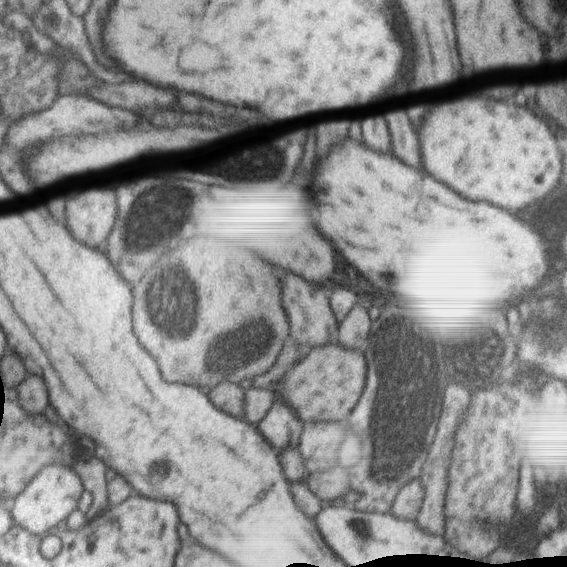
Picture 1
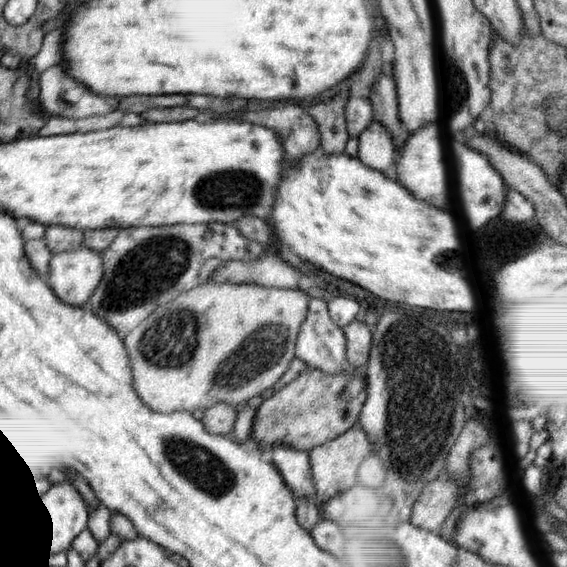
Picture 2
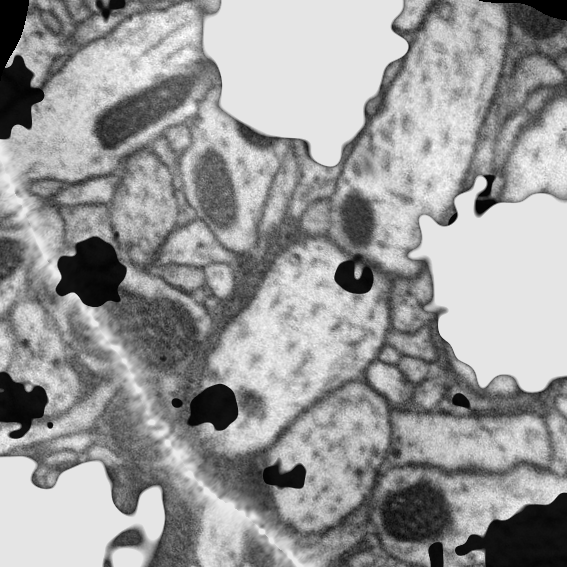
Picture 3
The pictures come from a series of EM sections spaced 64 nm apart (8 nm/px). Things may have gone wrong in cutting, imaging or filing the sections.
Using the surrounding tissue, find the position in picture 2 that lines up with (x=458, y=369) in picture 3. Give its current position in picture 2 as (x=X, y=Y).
(x=344, y=60)

